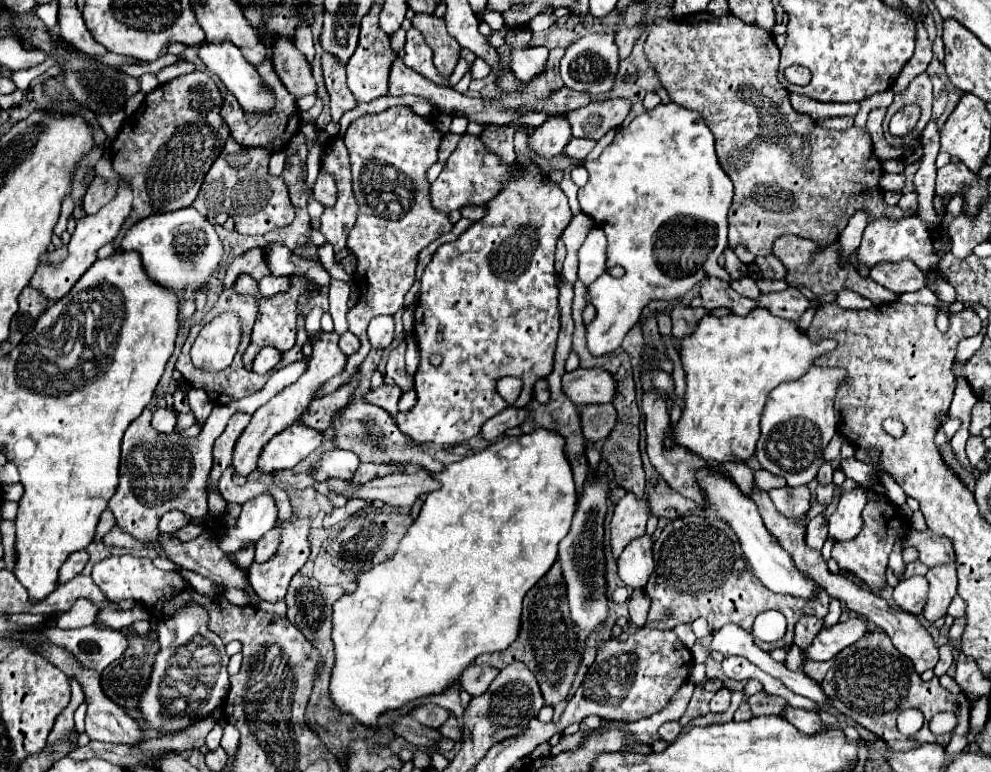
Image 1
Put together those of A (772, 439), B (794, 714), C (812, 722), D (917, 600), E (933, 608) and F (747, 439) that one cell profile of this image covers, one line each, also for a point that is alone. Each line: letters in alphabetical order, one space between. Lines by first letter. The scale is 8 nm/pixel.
A
B C
D
E
F

